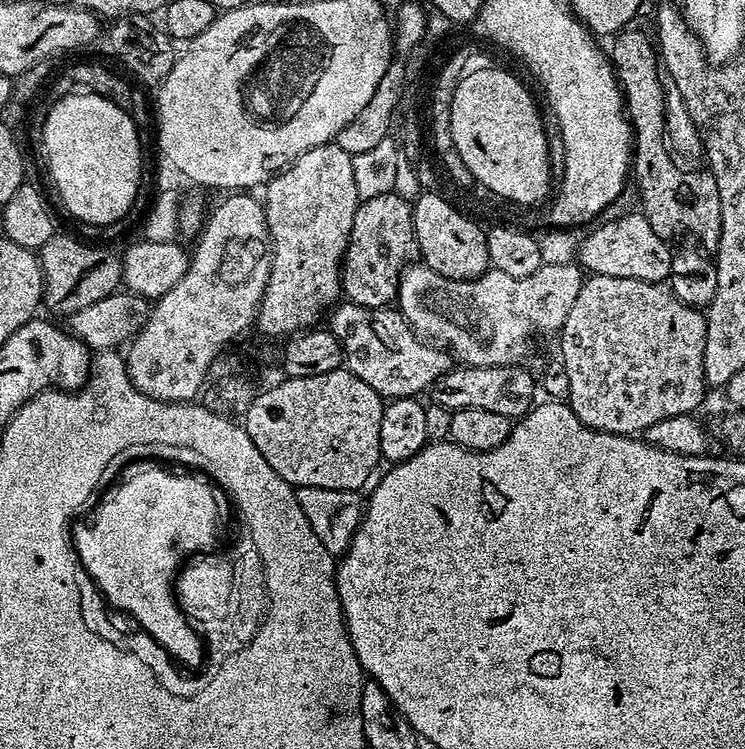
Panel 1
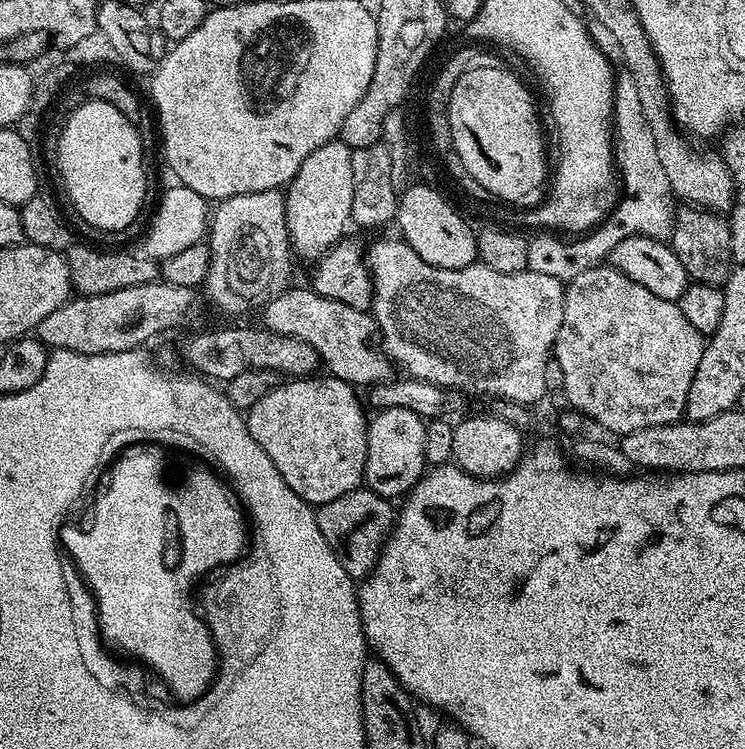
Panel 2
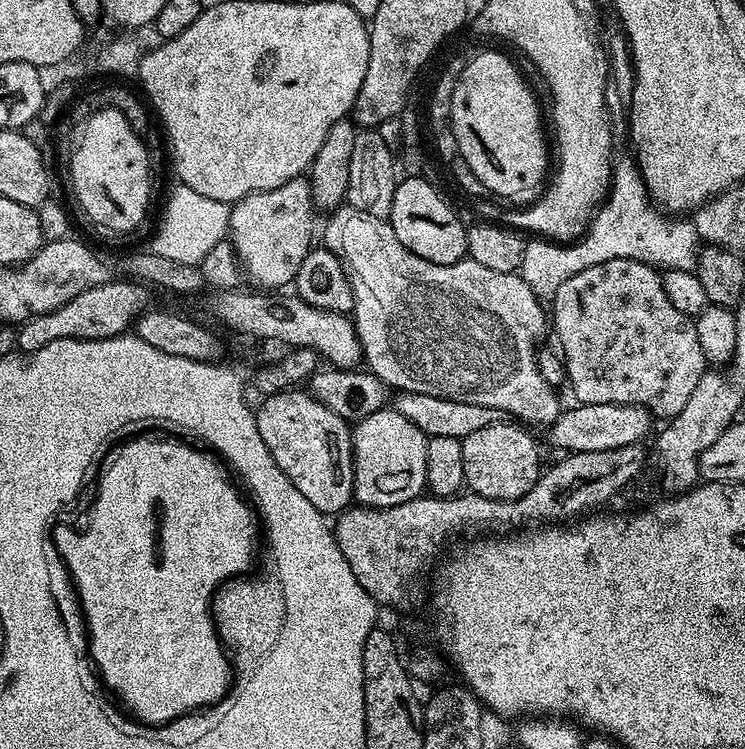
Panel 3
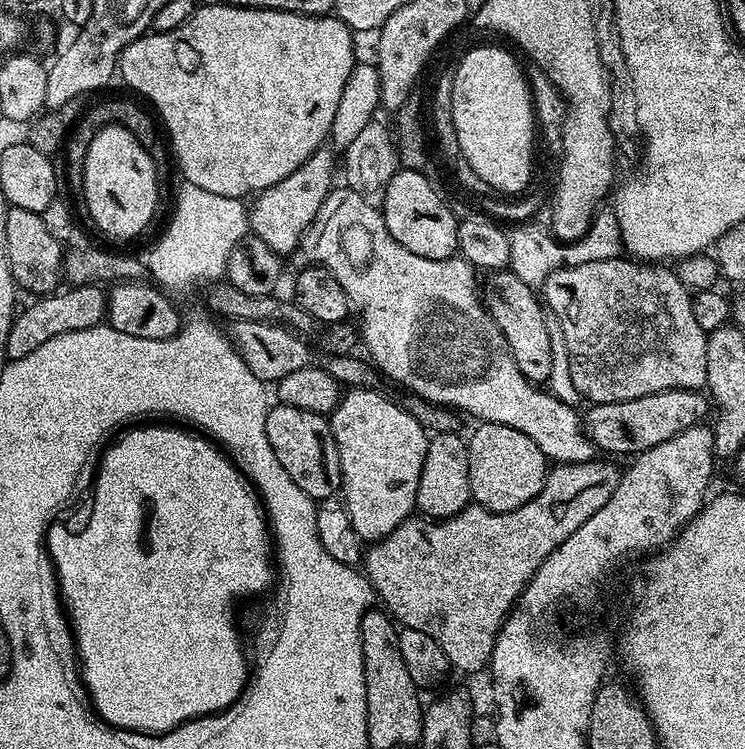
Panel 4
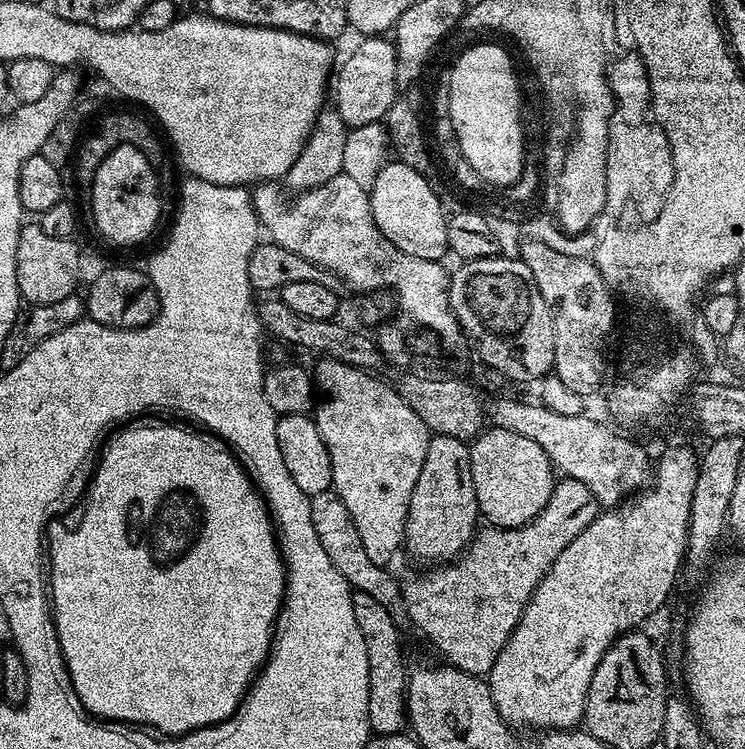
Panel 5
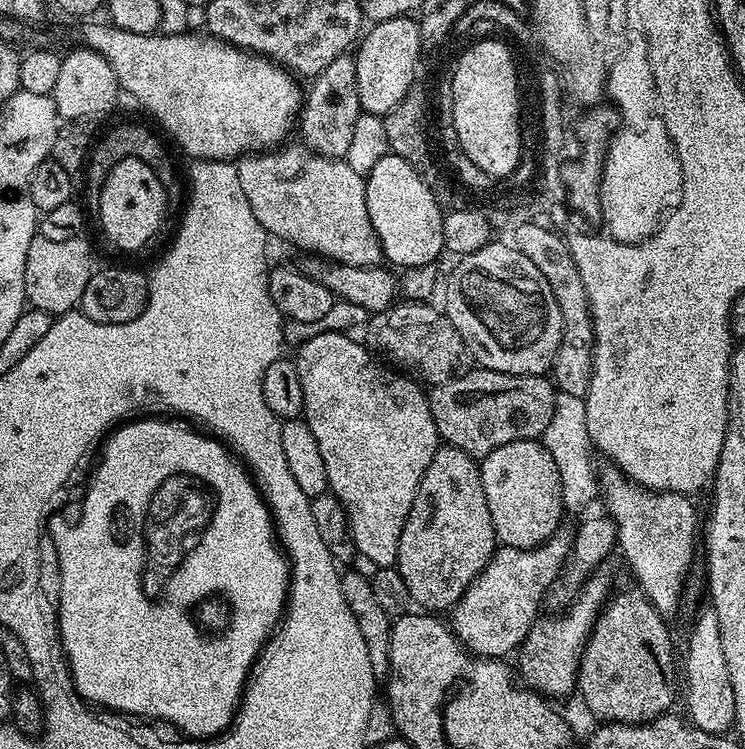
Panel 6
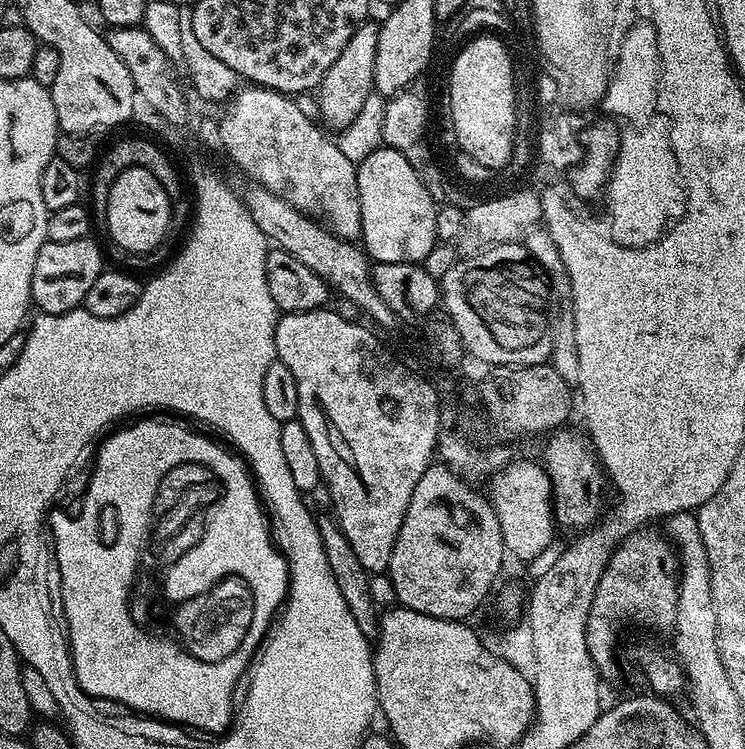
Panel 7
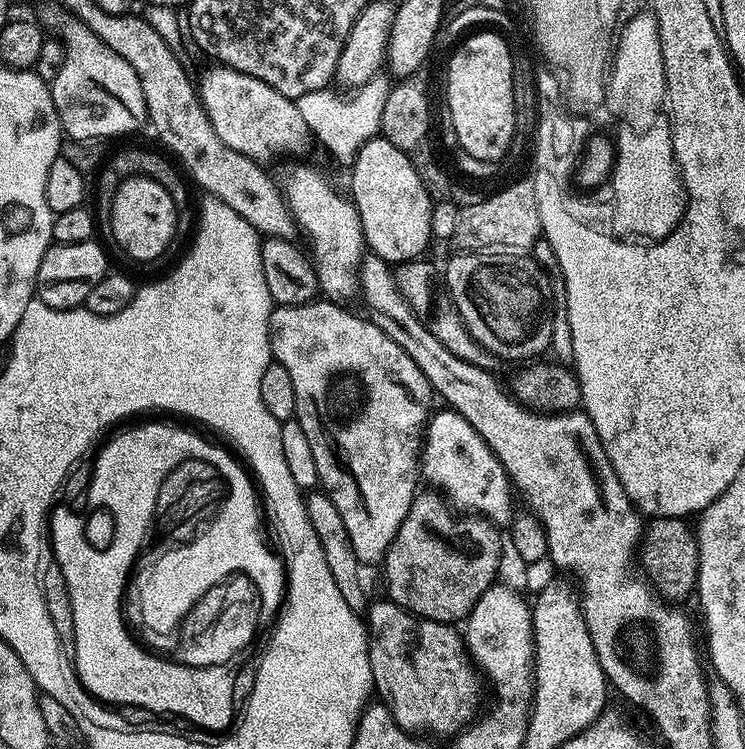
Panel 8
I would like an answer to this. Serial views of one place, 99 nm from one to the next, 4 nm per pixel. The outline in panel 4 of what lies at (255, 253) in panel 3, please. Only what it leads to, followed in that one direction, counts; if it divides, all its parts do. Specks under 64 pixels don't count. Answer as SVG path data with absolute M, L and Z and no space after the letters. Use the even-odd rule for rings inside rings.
M321 146L317 152L310 154L310 158L306 158L302 166L298 166L298 170L294 170L294 174L282 178L282 182L274 186L265 188L251 201L253 204L250 204L248 213L251 235L266 242L270 250L281 254L294 251L299 244L301 247L302 237L307 233L308 227L316 221L318 210L323 204L329 203L334 187L332 175L335 172L337 175L337 153L331 147Z

